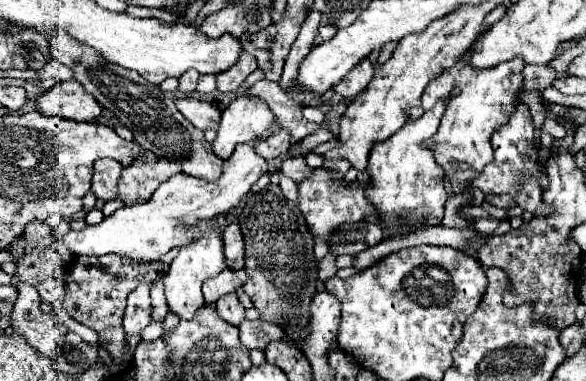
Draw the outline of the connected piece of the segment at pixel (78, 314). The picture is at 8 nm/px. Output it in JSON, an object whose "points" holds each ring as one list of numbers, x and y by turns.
{"points":[[101,255,101,257,77,257,67,277,67,293,63,307,65,311,79,323,91,327,99,335,99,345,105,349,117,365,125,365,133,361,133,349,125,341,125,331,121,325,125,313,125,299,141,283,149,279,151,283,163,275,163,265,155,263,135,263,129,259,119,259,117,255]]}

